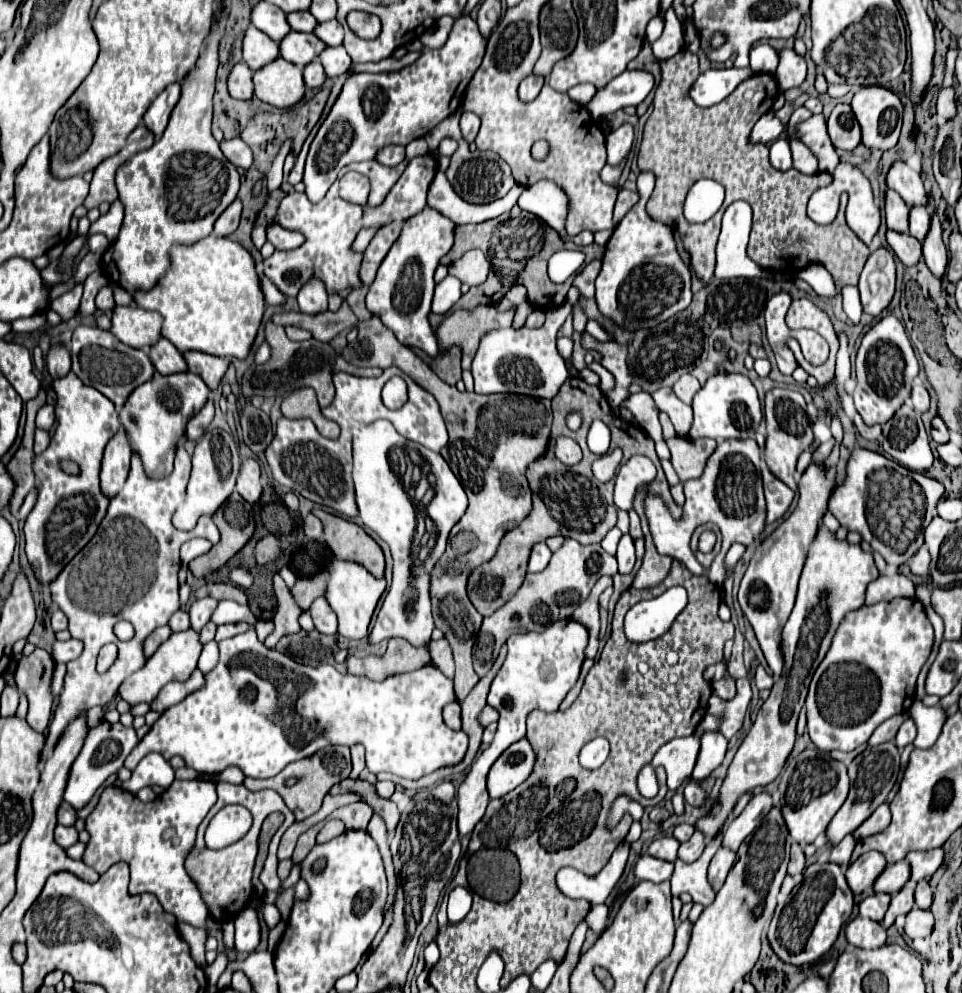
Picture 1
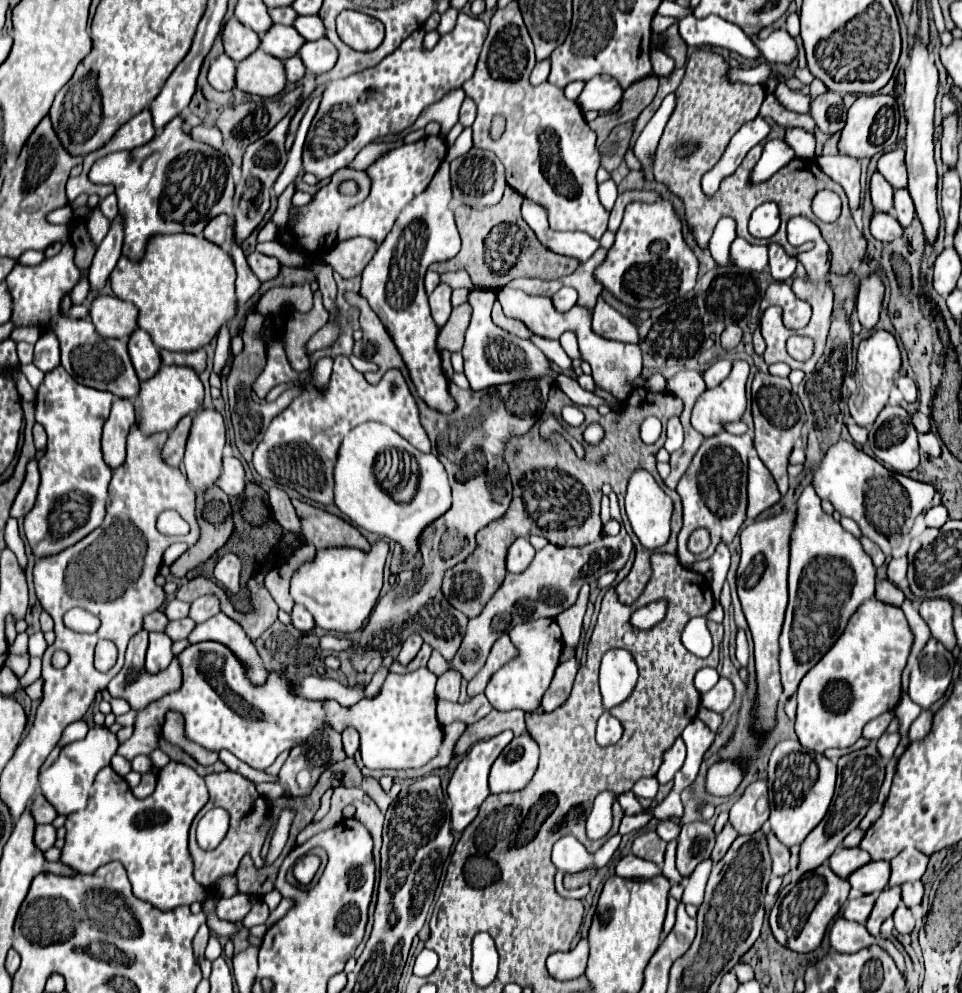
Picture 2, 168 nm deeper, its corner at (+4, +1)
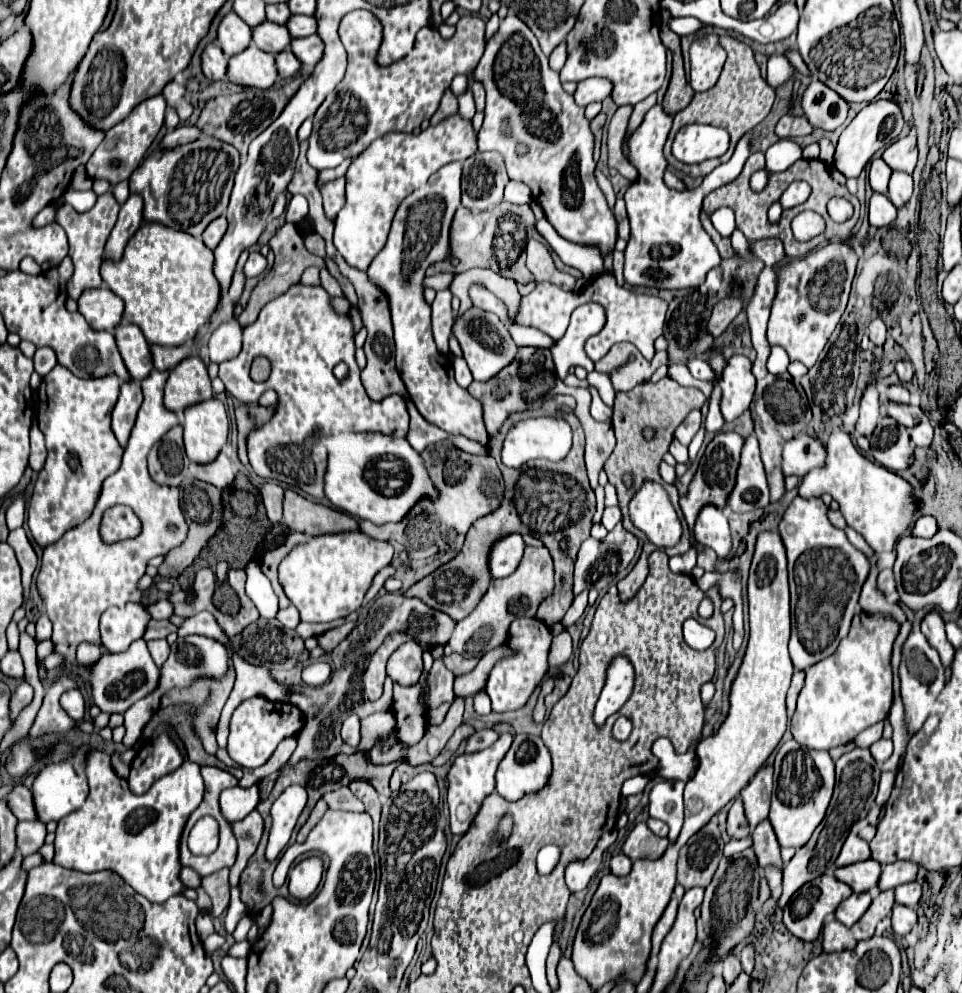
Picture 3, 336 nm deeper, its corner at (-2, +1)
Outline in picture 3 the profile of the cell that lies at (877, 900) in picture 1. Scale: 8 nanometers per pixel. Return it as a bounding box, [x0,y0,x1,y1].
[836,892,872,926]

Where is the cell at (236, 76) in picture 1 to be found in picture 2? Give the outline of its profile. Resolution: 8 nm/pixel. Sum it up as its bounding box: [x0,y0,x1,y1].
[208,54,236,90]

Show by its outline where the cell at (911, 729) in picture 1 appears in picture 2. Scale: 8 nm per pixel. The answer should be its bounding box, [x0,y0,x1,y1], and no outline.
[876,734,900,760]

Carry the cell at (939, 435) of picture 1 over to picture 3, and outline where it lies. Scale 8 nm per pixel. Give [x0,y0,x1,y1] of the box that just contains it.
[884,402,924,428]

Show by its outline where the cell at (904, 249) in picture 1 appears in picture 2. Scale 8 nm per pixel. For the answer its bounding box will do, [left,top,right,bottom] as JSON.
[870,212,902,242]

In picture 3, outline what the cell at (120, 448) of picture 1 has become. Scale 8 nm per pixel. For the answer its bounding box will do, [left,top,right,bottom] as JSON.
[112,382,142,448]

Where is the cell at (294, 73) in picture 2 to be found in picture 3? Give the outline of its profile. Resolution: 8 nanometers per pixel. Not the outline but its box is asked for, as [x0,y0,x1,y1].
[276,50,302,80]

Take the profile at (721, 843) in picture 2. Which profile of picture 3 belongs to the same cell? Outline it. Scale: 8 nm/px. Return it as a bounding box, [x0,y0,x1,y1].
[728,800,750,838]

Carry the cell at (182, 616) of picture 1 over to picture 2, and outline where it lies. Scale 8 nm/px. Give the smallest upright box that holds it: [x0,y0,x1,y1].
[144,610,168,632]

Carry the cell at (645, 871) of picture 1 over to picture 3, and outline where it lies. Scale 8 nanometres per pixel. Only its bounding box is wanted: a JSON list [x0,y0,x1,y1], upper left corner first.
[610,854,632,876]

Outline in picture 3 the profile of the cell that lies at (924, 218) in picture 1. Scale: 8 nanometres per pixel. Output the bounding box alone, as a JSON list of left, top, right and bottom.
[888,172,914,208]

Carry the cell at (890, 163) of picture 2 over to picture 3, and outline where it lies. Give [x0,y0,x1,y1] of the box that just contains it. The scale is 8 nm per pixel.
[882,134,918,174]

